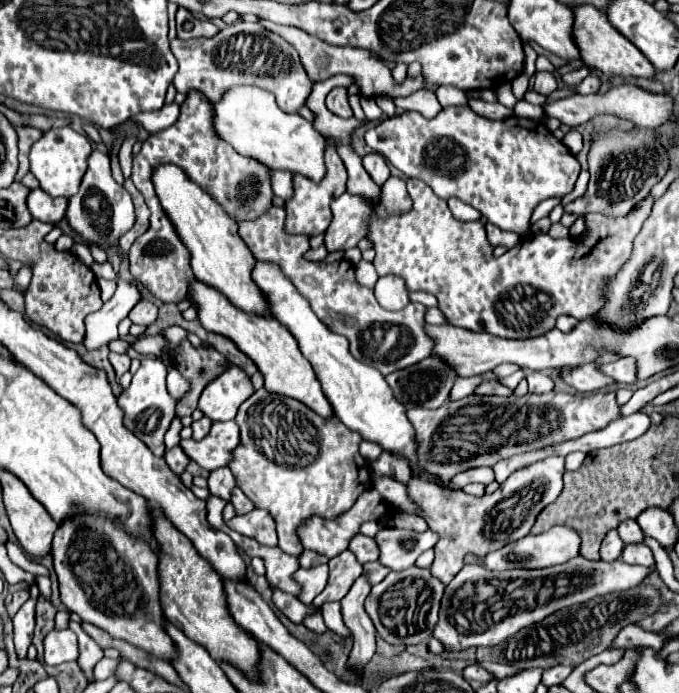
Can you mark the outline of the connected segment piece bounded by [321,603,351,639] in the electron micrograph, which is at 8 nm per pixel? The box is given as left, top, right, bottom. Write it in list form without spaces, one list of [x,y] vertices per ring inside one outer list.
[[[327,603],[327,605],[321,607],[321,611],[323,611],[325,625],[327,625],[333,633],[337,633],[337,635],[343,637],[343,639],[351,637],[351,631],[349,631],[349,629],[345,627],[345,623],[343,623],[343,617],[341,617],[341,605],[339,605],[339,603]]]

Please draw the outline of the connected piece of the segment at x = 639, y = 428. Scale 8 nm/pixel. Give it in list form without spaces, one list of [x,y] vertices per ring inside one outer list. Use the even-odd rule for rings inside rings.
[[[633,413],[633,415],[627,415],[627,417],[617,419],[615,423],[607,425],[607,429],[603,429],[603,431],[595,431],[591,435],[585,435],[583,439],[575,439],[573,443],[563,443],[563,447],[555,447],[555,455],[567,455],[571,451],[589,453],[595,449],[633,441],[633,439],[641,437],[649,429],[649,425],[651,423],[645,413]]]

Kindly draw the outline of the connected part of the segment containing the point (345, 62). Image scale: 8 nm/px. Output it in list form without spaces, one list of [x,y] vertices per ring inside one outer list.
[[[261,21],[261,25],[277,35],[281,35],[289,45],[295,47],[295,51],[299,53],[301,57],[301,63],[309,75],[311,81],[325,81],[333,75],[349,75],[353,77],[355,85],[361,89],[361,95],[363,97],[409,97],[411,93],[419,91],[419,89],[431,89],[435,91],[437,87],[435,85],[427,85],[423,75],[417,75],[417,77],[405,77],[403,83],[395,83],[393,75],[391,75],[391,69],[375,55],[371,55],[371,51],[367,49],[357,49],[357,47],[335,47],[335,45],[329,45],[325,41],[321,41],[319,37],[313,37],[305,31],[301,31],[299,27],[291,27],[291,25],[277,25],[277,23],[271,23],[271,21]]]

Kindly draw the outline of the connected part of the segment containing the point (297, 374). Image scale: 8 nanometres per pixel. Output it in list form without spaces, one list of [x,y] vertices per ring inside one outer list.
[[[197,279],[189,283],[189,295],[195,301],[197,315],[199,315],[201,325],[205,327],[205,331],[231,339],[239,347],[239,351],[243,351],[257,365],[257,369],[261,371],[261,375],[265,379],[267,391],[293,397],[293,399],[305,403],[307,407],[311,407],[315,413],[323,415],[325,419],[327,419],[327,415],[333,413],[331,405],[327,403],[327,397],[321,391],[321,383],[317,381],[311,363],[303,357],[303,353],[299,351],[299,345],[295,343],[295,337],[287,331],[287,327],[283,327],[273,317],[245,313],[245,311],[237,309],[235,305],[231,305],[231,301],[227,301],[227,297],[223,293],[219,293],[215,287],[209,287]]]

